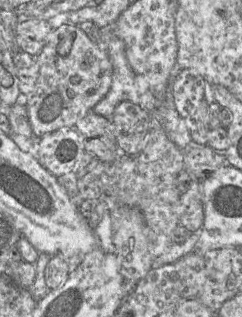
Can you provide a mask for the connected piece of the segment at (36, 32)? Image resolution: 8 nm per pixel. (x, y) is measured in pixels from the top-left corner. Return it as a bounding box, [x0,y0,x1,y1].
[17,18,52,56]

